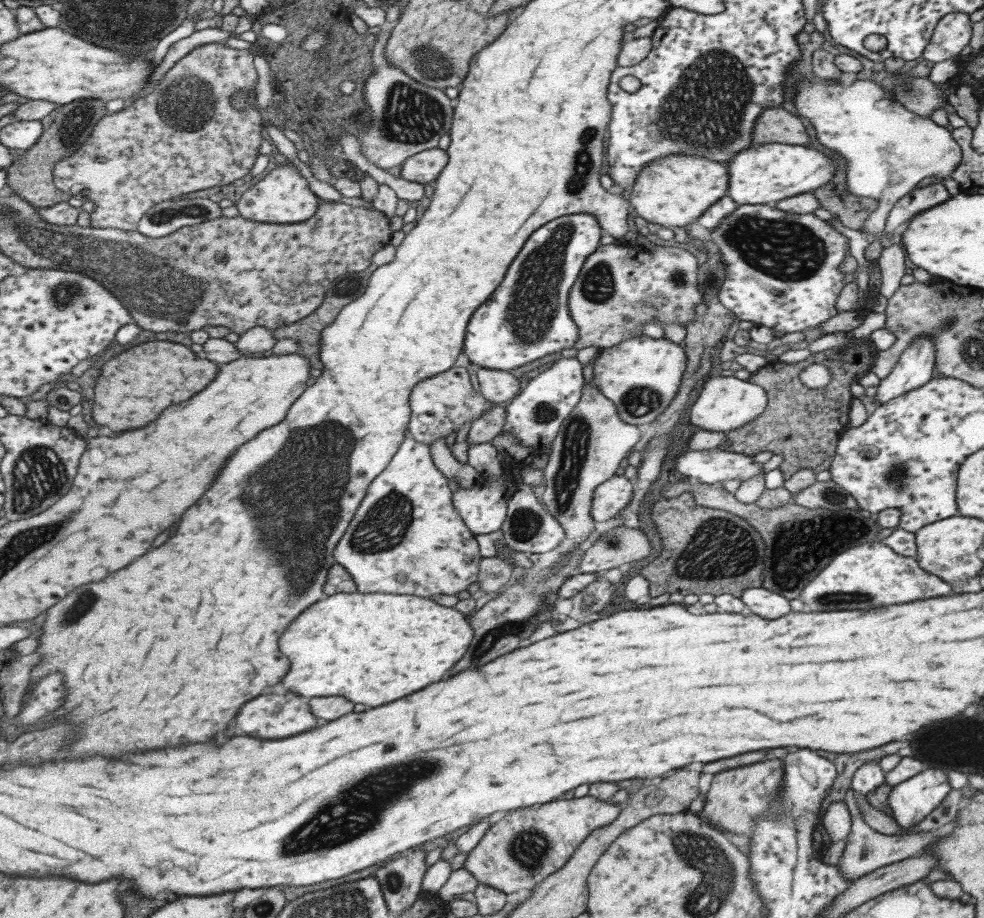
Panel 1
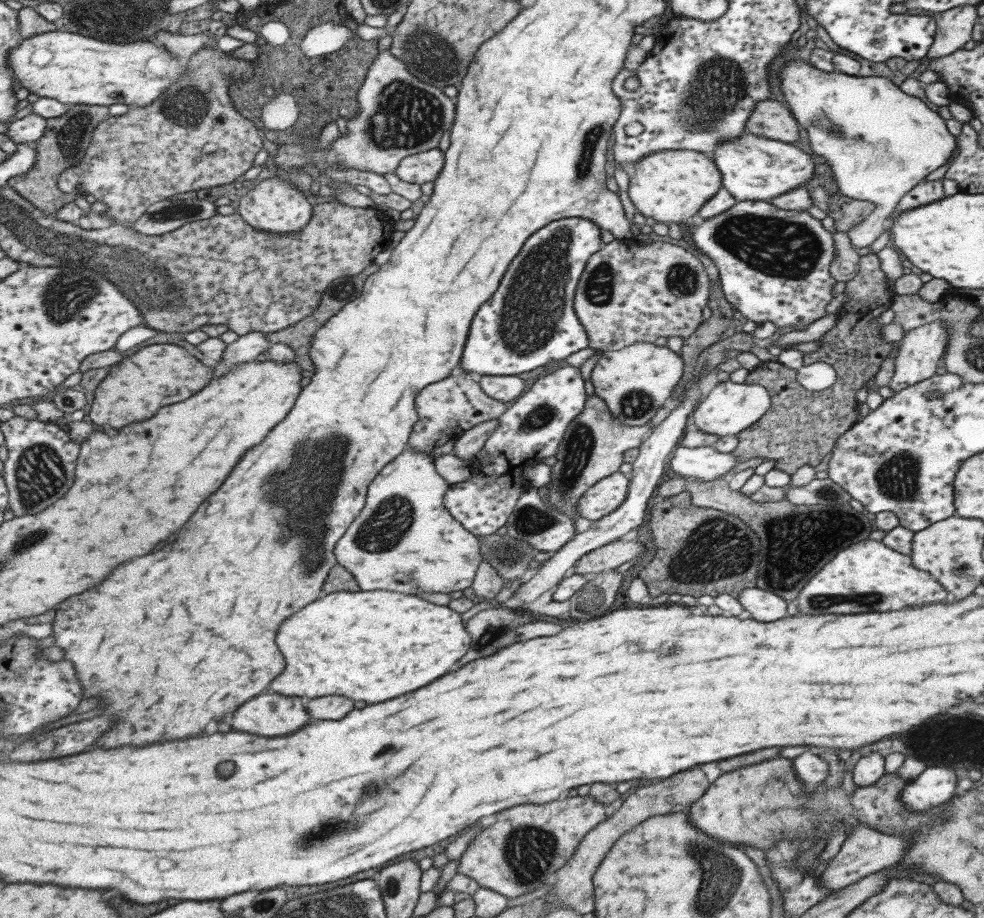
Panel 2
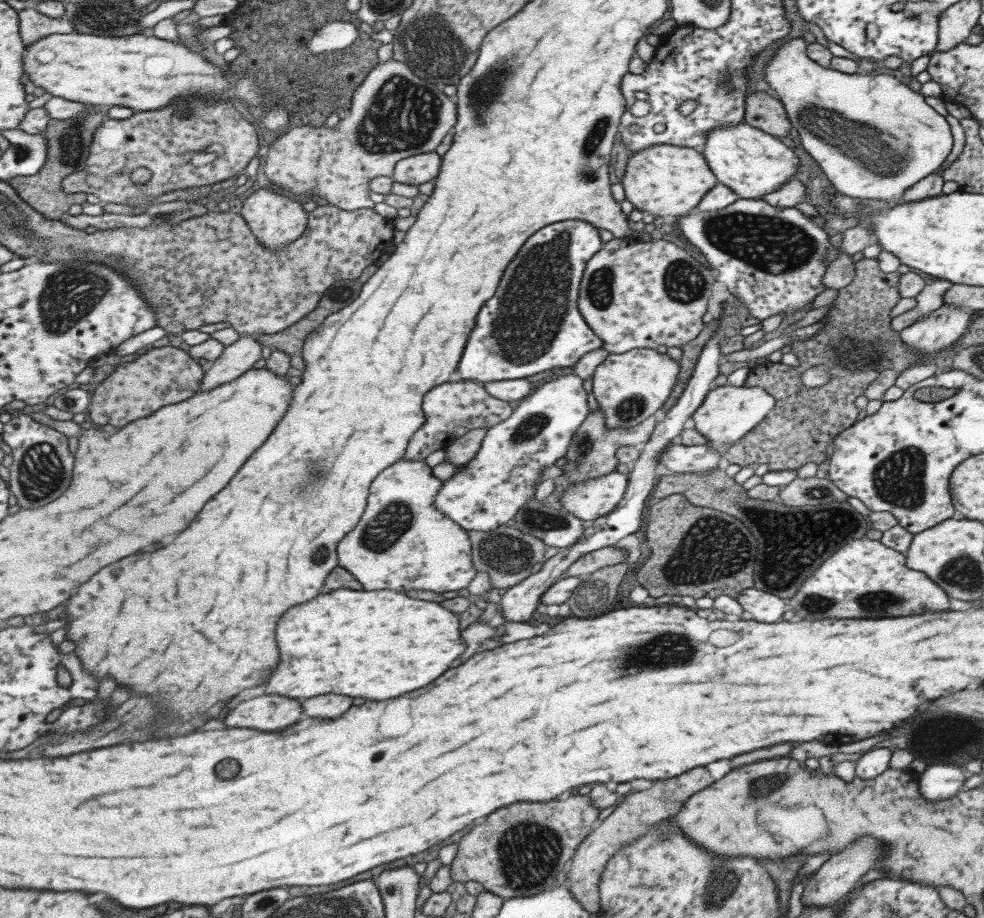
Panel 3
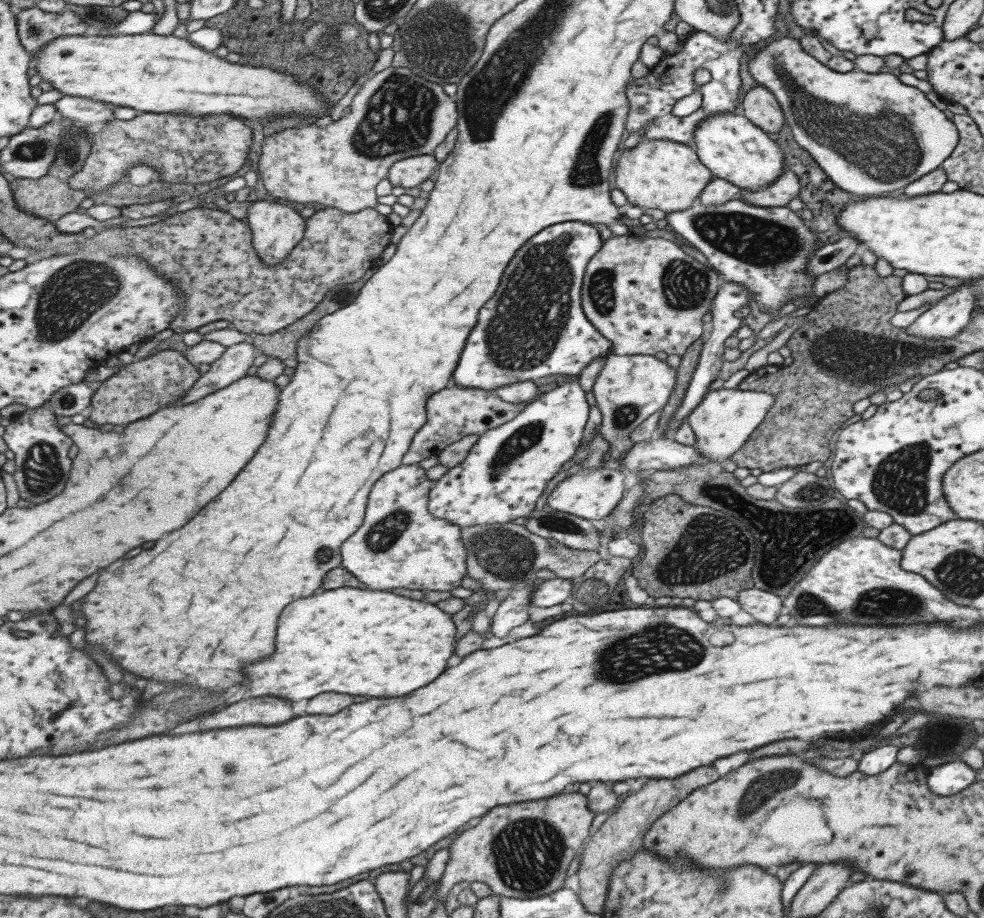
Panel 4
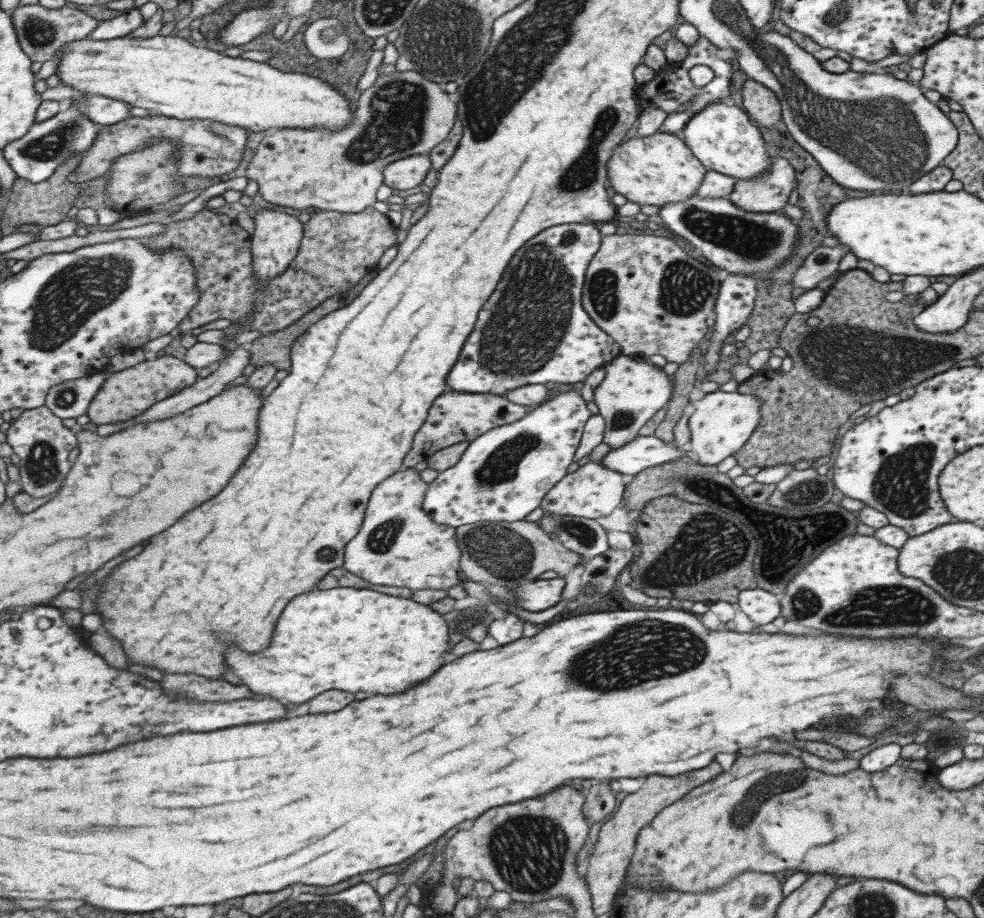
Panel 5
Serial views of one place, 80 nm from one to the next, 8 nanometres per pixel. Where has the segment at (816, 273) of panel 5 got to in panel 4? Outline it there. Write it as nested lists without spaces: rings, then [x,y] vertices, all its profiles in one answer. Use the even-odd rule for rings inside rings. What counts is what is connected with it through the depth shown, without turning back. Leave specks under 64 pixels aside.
[[[853,235],[843,236],[834,243],[826,242],[809,259],[806,273],[816,278],[819,274],[840,267],[852,254],[861,251],[859,243]]]

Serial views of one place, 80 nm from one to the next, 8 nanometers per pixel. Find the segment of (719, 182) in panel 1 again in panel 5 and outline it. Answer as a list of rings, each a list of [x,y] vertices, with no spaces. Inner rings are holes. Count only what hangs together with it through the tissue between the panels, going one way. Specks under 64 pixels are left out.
[[[667,133],[632,137],[616,145],[606,164],[609,186],[627,201],[663,207],[681,203],[694,195],[705,176],[706,168],[692,155],[682,138]]]

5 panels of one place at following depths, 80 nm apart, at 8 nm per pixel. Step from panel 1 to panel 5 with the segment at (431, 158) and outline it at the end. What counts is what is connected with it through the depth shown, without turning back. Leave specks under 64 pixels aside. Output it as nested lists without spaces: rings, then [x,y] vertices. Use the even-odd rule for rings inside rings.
[[[428,155],[407,156],[385,166],[382,184],[399,191],[419,187],[429,168],[432,166]]]

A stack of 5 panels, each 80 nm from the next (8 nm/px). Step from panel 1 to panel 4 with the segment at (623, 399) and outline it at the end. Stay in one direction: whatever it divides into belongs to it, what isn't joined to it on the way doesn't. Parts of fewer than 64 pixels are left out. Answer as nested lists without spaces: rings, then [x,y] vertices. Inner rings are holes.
[[[656,355],[605,356],[605,362],[592,385],[596,407],[601,415],[598,433],[609,443],[611,458],[617,461],[633,445],[628,434],[650,414],[660,411],[673,390],[676,371]]]

